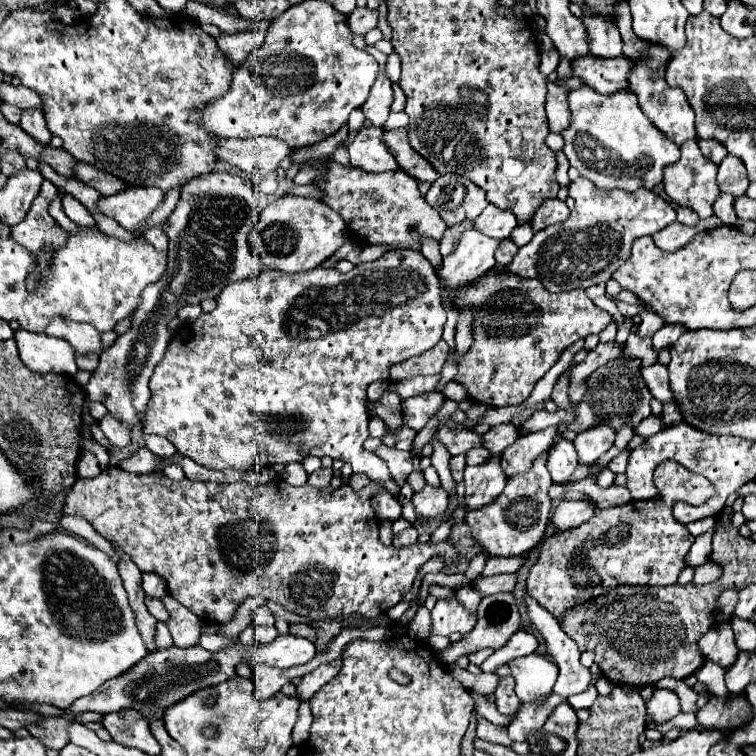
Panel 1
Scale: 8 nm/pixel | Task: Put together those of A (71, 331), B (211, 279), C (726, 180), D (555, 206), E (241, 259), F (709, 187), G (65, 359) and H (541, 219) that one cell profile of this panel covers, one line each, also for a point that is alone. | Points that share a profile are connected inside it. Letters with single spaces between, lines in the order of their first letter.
A
B E
C
D H
F
G

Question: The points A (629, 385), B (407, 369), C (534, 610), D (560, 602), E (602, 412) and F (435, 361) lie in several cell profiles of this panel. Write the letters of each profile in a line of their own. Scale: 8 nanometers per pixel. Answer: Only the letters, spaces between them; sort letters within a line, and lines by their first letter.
A E
B F
C
D

